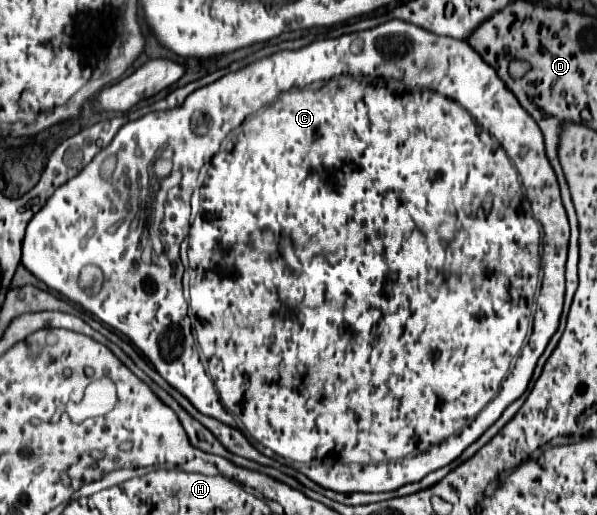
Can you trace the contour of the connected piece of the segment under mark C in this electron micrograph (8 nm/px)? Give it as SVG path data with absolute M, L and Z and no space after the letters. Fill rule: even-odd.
M391 19L391 21L387 21L387 23L381 23L381 25L377 25L377 27L373 27L373 29L367 29L367 31L357 31L357 33L349 33L349 35L341 35L341 37L337 37L337 39L325 39L325 41L315 41L315 43L311 43L311 45L307 45L307 47L301 47L301 49L297 49L297 51L281 51L281 53L275 53L275 55L271 55L271 57L265 57L265 59L261 59L261 61L255 61L255 63L251 63L251 65L247 65L247 67L243 67L243 69L239 69L239 71L235 71L235 73L227 73L227 75L225 75L225 77L221 77L221 79L217 79L217 81L215 81L215 83L211 83L211 85L205 85L205 87L201 87L201 89L197 89L197 91L193 91L193 93L191 93L191 95L189 95L189 97L187 97L187 99L185 99L185 103L183 103L183 105L179 105L179 107L175 107L175 109L169 109L169 111L153 111L153 113L147 113L147 115L143 115L143 117L141 117L141 119L137 119L137 121L129 121L129 123L125 123L125 125L123 125L123 127L121 127L121 129L119 129L119 133L117 133L117 135L115 135L115 139L113 139L113 141L111 141L111 145L107 145L107 147L105 147L105 149L103 149L103 151L99 151L99 155L95 155L95 159L93 159L93 161L91 161L91 163L89 163L89 165L87 165L87 167L85 167L85 169L81 169L81 171L79 171L79 175L75 175L75 177L73 177L73 179L69 179L69 181L67 181L67 183L63 183L63 185L61 185L61 187L57 187L57 189L55 189L55 193L53 193L53 195L51 195L51 197L49 197L49 199L47 199L47 203L45 203L45 205L43 205L43 207L41 207L41 211L37 211L37 213L35 213L35 215L33 215L33 217L31 217L31 221L29 221L29 225L27 225L27 231L25 231L25 237L23 237L23 255L21 255L21 265L23 265L23 267L25 267L25 269L27 269L27 271L29 271L29 273L31 273L31 275L35 275L35 277L37 277L37 279L39 279L39 281L43 281L43 283L45 283L45 285L47 285L47 287L49 287L49 289L53 289L53 291L57 291L57 293L59 293L59 295L63 295L63 297L65 297L65 299L69 299L69 301L73 301L73 303L79 303L79 305L81 305L81 307L83 307L83 309L85 309L85 311L91 311L91 313L93 313L93 315L97 315L97 317L99 317L99 319L101 319L101 321L103 321L103 323L107 323L107 325L109 325L109 327L113 327L113 329L117 329L117 331L121 331L121 333L123 333L123 335L124 335L124 337L125 337L125 338L126 338L126 337L127 337L127 340L128 340L128 341L129 341L129 342L131 342L131 343L132 343L132 344L133 344L133 345L135 345L135 347L139 347L139 349L141 349L141 353L143 353L143 355L145 355L145 357L147 357L147 359L149 359L149 361L151 361L151 363L153 363L153 365L155 365L155 369L157 369L157 373L159 373L159 375L161 375L161 377L163 377L163 379L165 379L165 381L167 381L167 383L169 383L169 385L171 385L171 387L175 387L175 389L179 389L179 391L181 391L181 395L185 395L185 397L187 397L187 399L189 399L189 401L191 401L191 403L193 403L193 405L195 405L195 407L197 407L197 409L199 409L199 411L201 411L201 413L203 413L203 415L209 415L209 417L213 417L213 419L217 419L217 421L221 421L221 423L225 423L225 425L231 425L231 427L239 427L239 429L241 429L241 423L243 423L243 427L245 427L245 429L247 429L247 431L249 431L249 435L251 435L251 437L253 437L253 439L257 439L257 441L259 441L259 443L261 443L261 445L265 445L265 447L269 447L269 449L271 449L271 451L275 451L275 453L277 453L277 455L278 455L278 456L279 456L279 457L281 457L281 458L283 458L283 459L284 459L284 460L285 460L285 462L286 462L286 464L287 464L287 465L288 465L288 466L290 466L290 467L292 467L292 468L294 468L294 469L295 469L295 470L297 470L297 471L301 471L301 473L303 473L303 475L307 475L307 477L309 477L309 479L311 479L311 481L315 481L315 483L317 483L317 485L321 485L321 487L325 487L325 489L333 489L333 491L339 491L339 493L355 493L355 491L367 491L367 493L371 493L371 491L393 491L393 489L399 489L399 487L403 487L403 485L407 485L407 483L415 483L415 481L421 481L421 479L423 479L423 477L425 477L425 475L429 475L429 473L431 473L431 471L435 471L435 469L441 469L441 467L445 467L445 465L449 465L449 463L451 463L451 461L453 461L453 459L457 459L457 457L459 457L459 455L461 455L461 453L463 453L463 451L465 451L465 449L467 449L467 447L469 447L469 445L471 445L471 443L473 443L473 441L477 441L477 439L479 439L479 437L481 437L481 435L483 435L483 433L485 433L485 429L487 429L487 427L491 427L491 425L493 425L493 423L495 423L495 421L497 421L497 419L499 419L499 417L501 417L501 413L503 413L503 411L505 411L505 409L507 409L507 405L511 405L511 403L513 403L513 401L515 401L515 399L519 399L519 397L521 397L521 395L523 395L523 393L525 393L525 389L527 389L527 385L529 385L529 381L531 381L531 375L533 375L533 369L535 369L535 363L537 363L537 359L539 359L539 357L541 357L541 353L543 353L543 351L545 351L545 347L547 347L547 343L549 343L549 339L551 339L551 335L553 335L553 333L555 333L555 329L557 329L557 325L559 325L559 317L561 317L561 309L563 309L563 293L565 293L565 261L567 261L567 243L569 243L569 221L567 221L567 213L565 213L565 207L563 207L563 203L561 203L561 195L559 195L559 185L557 185L557 179L555 179L555 173L553 173L553 167L551 167L551 163L549 163L549 159L547 159L547 155L545 155L545 145L543 145L543 135L541 135L541 131L539 131L539 127L537 127L537 123L535 123L535 121L533 121L533 119L531 119L531 115L527 115L527 111L523 111L523 107L521 107L521 105L519 105L519 101L517 101L517 99L515 99L515 95L511 95L511 91L507 91L507 87L505 87L505 83L503 83L503 81L501 81L501 79L499 79L499 75L497 75L497 73L495 73L495 69L493 69L493 67L489 67L489 65L487 65L487 63L485 63L485 61L483 61L483 59L481 59L481 55L479 55L479 53L477 53L477 51L475 51L475 49L473 49L473 47L471 47L471 45L467 45L467 43L465 43L465 41L461 41L461 39L447 39L447 37L441 37L441 35L431 35L431 31L423 31L423 29L421 29L421 27L415 27L415 25L413 25L413 23L403 23L403 21L399 21L399 19ZM323 149L327 149L327 151L333 151L333 153L335 153L335 155L313 155L313 153L317 153L317 151L323 151ZM157 157L165 157L165 159L171 159L171 161L173 161L173 167L175 167L175 169L179 169L179 171L181 171L181 173L185 173L185 175L187 175L187 181L185 181L185 179L183 179L183 187L193 187L193 183L195 183L195 179L193 179L193 177L197 177L197 175L199 175L199 169L201 169L201 167L203 167L203 163L207 163L207 161L209 161L209 159L211 159L211 157L213 157L213 159L211 159L211 161L209 161L209 171L207 171L207 177L205 177L205 181L203 181L203 185L201 185L201 211L199 211L199 217L195 217L195 221L193 221L193 225L191 225L191 219L190 219L190 214L191 214L191 207L190 207L190 200L191 200L191 197L192 197L192 194L193 194L193 191L192 191L192 192L190 192L190 193L189 193L189 192L188 192L188 193L186 193L186 194L185 194L185 195L183 195L183 196L180 196L180 197L178 197L178 198L175 198L175 200L170 200L170 198L169 198L169 192L168 192L168 197L167 197L167 201L166 201L166 203L165 203L165 213L164 213L164 219L163 219L163 222L162 222L162 225L161 225L161 228L160 228L160 230L161 230L161 234L162 234L162 233L166 233L166 234L174 234L174 236L176 236L176 238L177 238L177 240L178 240L178 242L179 242L179 243L181 243L181 242L182 242L182 241L183 241L183 240L185 240L185 239L186 239L186 238L187 238L187 239L189 239L189 263L191 263L191 299L189 299L189 305L188 305L188 303L187 303L187 301L186 301L186 300L185 300L185 297L183 297L183 285L182 285L182 277L183 277L183 273L184 273L184 266L183 266L183 264L182 264L182 263L181 263L181 259L179 259L179 249L177 249L177 247L175 247L175 249L167 249L167 247L165 247L165 255L159 255L159 257L155 257L155 271L147 271L147 277L145 277L145 273L143 273L143 271L137 271L137 265L139 265L139 237L141 237L141 233L143 233L143 225L145 225L145 197L147 197L147 196L148 196L148 194L149 194L149 188L150 188L150 171L149 171L149 170L150 170L150 168L151 168L151 166L153 166L153 164L154 164L154 163L155 163L155 161L156 161L156 159L157 159ZM285 165L287 165L287 167L291 167L291 165L295 165L295 167L291 167L291 179L287 179L287 183L283 183L283 199L279 199L279 203L275 203L275 207L271 207L271 211L267 211L267 215L259 215L259 219L255 219L255 217L257 217L257 215L255 215L255 213L259 213L259 209L263 209L263 207L261 207L261 205L263 205L263 199L267 199L267 191L271 191L271 187L275 187L275 185L277 185L277 179L279 179L279 175L281 175L281 173L283 173L283 169L285 169ZM533 217L535 217L535 219L537 219L537 221L539 221L539 223L541 223L541 227L543 227L543 233L545 233L545 247L543 247L543 240L542 240L542 239L541 239L541 227L540 227L540 226L539 226L539 224L538 224L538 223L537 223L537 221L536 221L536 220L535 220L535 219L533 219ZM207 255L211 255L211 263L203 263L203 259L207 259ZM85 265L95 265L95 267L99 267L99 269L101 269L101 271L103 271L103 285L101 285L101 289L99 289L99 291L97 291L97 293L87 293L87 291L85 291L85 289L83 289L83 287L81 287L81 285L79 285L79 273L81 273L81 269L83 269L83 267L85 267ZM195 335L197 335L197 341L199 341L199 347L201 347L201 353L203 353L203 361L205 361L205 365L203 365L203 361L201 361L201 357L199 357L199 349L197 349L197 343L195 343ZM521 347L523 347L523 348L522 348L522 350L523 350L523 349L527 349L527 355L521 355L521 352L522 352L522 350L521 350Z

